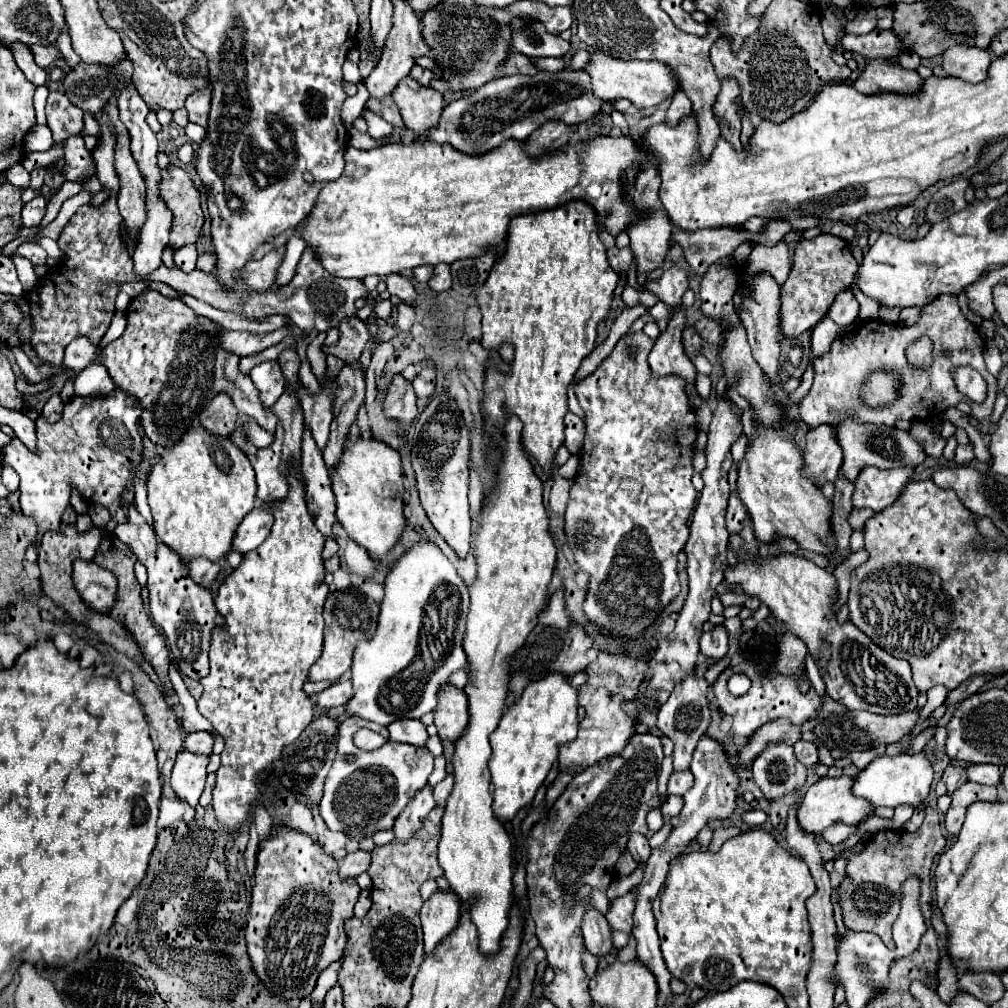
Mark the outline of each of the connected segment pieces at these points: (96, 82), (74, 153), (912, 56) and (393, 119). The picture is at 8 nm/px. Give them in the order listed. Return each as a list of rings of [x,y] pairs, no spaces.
[[[130,59],[114,67],[78,63],[62,79],[64,95],[84,113],[96,115],[104,107],[104,103],[108,101],[116,103],[118,89],[124,83],[128,83],[130,77],[132,77]]]
[[[82,135],[68,137],[68,141],[64,141],[64,157],[62,157],[62,161],[64,161],[64,165],[62,165],[60,173],[64,175],[66,181],[86,179],[94,171],[92,155],[84,147]]]
[[[904,51],[904,53],[900,55],[900,65],[902,65],[904,69],[918,69],[920,57],[918,57],[916,53],[912,53],[912,51]]]
[[[388,95],[388,97],[384,97],[384,101],[372,101],[372,99],[368,99],[368,101],[366,101],[366,109],[372,109],[374,113],[382,115],[382,117],[384,117],[390,125],[394,125],[394,127],[406,129],[406,127],[404,127],[404,123],[402,123],[400,111],[398,111],[398,107],[396,107],[396,103],[392,101],[392,97],[390,97],[390,95]]]

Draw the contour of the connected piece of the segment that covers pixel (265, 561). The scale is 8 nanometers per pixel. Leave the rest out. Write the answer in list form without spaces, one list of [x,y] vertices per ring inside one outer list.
[[[288,477],[288,487],[288,495],[282,501],[270,505],[274,523],[266,541],[258,549],[246,553],[240,567],[234,569],[218,587],[214,603],[224,617],[224,625],[212,633],[208,655],[210,673],[200,681],[204,685],[204,693],[198,701],[198,709],[226,741],[226,747],[220,755],[222,765],[216,773],[212,807],[218,821],[232,835],[248,819],[258,797],[258,787],[254,785],[258,773],[254,767],[268,767],[280,759],[284,745],[296,741],[304,727],[314,719],[314,705],[308,701],[308,693],[304,693],[302,685],[308,679],[310,665],[322,653],[322,609],[328,597],[328,585],[324,581],[326,569],[322,559],[326,539],[316,529],[314,515],[308,511],[304,485],[298,479]]]

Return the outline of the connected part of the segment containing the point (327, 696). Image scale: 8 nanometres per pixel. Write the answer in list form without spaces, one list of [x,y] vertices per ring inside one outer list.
[[[342,677],[340,683],[336,683],[334,687],[318,693],[318,695],[312,695],[314,703],[328,709],[328,707],[338,707],[338,705],[344,705],[344,701],[348,701],[348,697],[352,697],[352,683],[350,683],[350,677]]]

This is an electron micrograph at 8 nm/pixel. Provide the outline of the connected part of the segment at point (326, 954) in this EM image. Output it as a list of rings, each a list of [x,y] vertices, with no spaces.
[[[278,827],[264,839],[256,855],[256,883],[252,889],[252,903],[248,913],[246,941],[248,955],[256,975],[282,999],[304,999],[312,993],[318,975],[334,961],[342,959],[346,947],[344,921],[354,915],[354,903],[360,895],[356,879],[340,881],[338,863],[332,855],[324,853],[320,843],[300,831]]]

